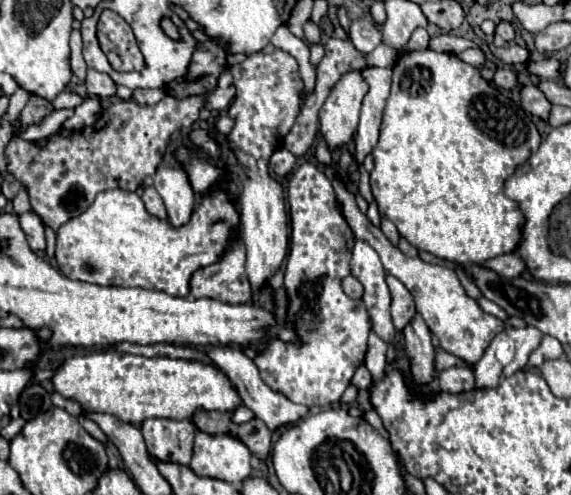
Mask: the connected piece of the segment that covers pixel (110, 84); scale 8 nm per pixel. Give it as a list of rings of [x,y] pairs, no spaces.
[[[88,69],[86,87],[88,87],[88,93],[96,97],[114,97],[116,95],[116,83],[106,73],[100,73],[94,69]]]

